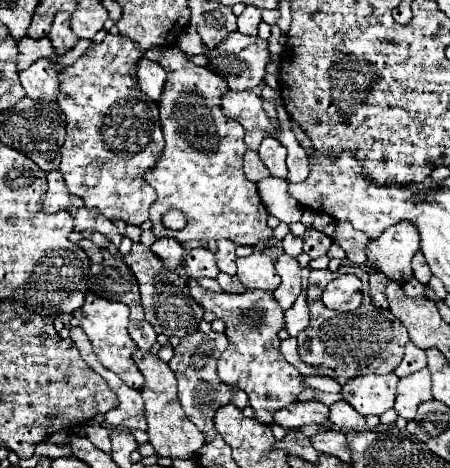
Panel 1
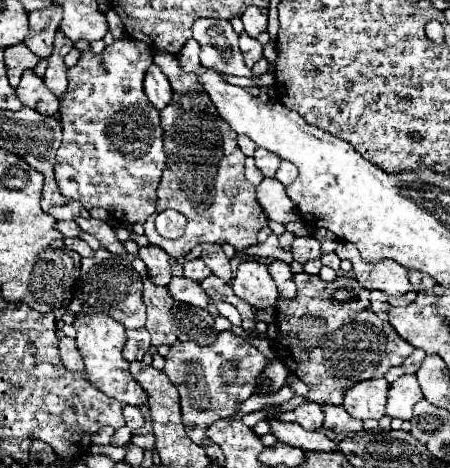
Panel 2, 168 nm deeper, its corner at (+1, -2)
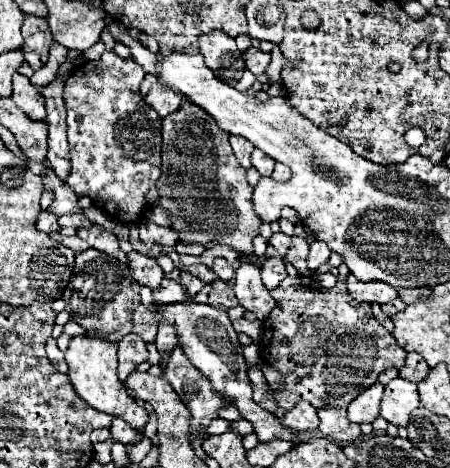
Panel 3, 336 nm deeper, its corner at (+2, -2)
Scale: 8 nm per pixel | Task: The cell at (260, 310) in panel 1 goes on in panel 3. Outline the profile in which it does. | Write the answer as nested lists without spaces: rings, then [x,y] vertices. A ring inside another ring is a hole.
[[[163,277],[163,283],[159,285],[159,289],[153,291],[153,301],[159,303],[159,305],[169,305],[169,303],[181,303],[189,299],[189,295],[183,291],[183,287],[169,279],[169,277]]]

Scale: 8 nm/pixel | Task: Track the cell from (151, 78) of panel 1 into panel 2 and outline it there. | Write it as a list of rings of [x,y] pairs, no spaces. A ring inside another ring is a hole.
[[[156,65],[148,67],[146,77],[144,77],[144,93],[156,109],[166,107],[166,103],[172,99],[172,87],[166,75],[160,71],[160,67]]]

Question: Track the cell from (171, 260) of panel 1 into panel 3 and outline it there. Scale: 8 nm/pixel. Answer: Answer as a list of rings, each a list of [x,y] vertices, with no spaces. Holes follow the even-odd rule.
[[[131,251],[127,255],[129,259],[129,269],[131,269],[131,277],[135,279],[135,283],[139,285],[145,285],[149,289],[155,289],[159,287],[161,279],[165,277],[161,267],[157,265],[157,261],[153,257],[145,257],[145,255],[139,255],[135,251]]]

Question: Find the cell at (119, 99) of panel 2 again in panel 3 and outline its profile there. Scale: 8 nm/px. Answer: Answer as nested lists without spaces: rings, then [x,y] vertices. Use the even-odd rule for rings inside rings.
[[[105,51],[103,57],[99,61],[87,61],[79,67],[73,69],[71,77],[65,83],[65,91],[63,91],[63,99],[65,99],[65,107],[67,107],[67,139],[69,139],[69,155],[71,155],[71,175],[67,177],[67,185],[77,193],[77,195],[89,195],[93,205],[97,209],[101,209],[107,217],[111,217],[117,223],[135,223],[141,221],[149,209],[151,203],[155,203],[159,199],[157,193],[157,179],[159,179],[159,171],[161,171],[161,117],[157,115],[157,111],[153,107],[147,107],[147,103],[143,103],[141,95],[139,95],[139,83],[143,81],[145,71],[143,67],[139,67],[133,59],[125,61],[119,55],[115,55],[113,51]]]

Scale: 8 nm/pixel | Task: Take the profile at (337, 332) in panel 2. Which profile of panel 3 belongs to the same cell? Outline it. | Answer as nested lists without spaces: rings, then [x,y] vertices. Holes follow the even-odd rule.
[[[287,277],[287,279],[281,283],[281,287],[275,289],[275,295],[273,295],[273,297],[275,297],[277,304],[263,323],[264,329],[263,335],[261,335],[261,343],[259,343],[259,351],[261,351],[263,361],[283,375],[285,387],[279,389],[279,391],[275,391],[275,403],[277,403],[279,407],[283,407],[285,411],[289,411],[291,407],[295,407],[301,399],[309,401],[315,409],[321,409],[321,407],[347,407],[361,391],[365,391],[367,387],[371,387],[371,385],[377,381],[377,375],[379,375],[383,369],[389,369],[389,367],[397,367],[397,369],[399,369],[399,367],[403,367],[403,361],[405,361],[405,355],[407,355],[407,353],[395,343],[395,337],[377,323],[377,319],[375,319],[373,313],[371,313],[371,305],[369,305],[369,311],[357,311],[357,307],[355,307],[357,303],[353,303],[353,299],[337,293],[335,289],[333,289],[333,291],[323,291],[323,287],[319,287],[319,281],[317,281],[315,277]]]

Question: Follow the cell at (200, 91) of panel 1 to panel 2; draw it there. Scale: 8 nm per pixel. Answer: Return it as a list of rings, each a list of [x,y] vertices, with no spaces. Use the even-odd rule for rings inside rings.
[[[156,51],[154,63],[164,71],[174,91],[172,101],[160,111],[166,167],[158,185],[156,213],[164,209],[178,209],[186,215],[188,225],[178,241],[170,241],[158,235],[154,229],[154,219],[150,217],[144,223],[146,237],[152,245],[160,245],[170,257],[176,259],[190,253],[198,243],[228,243],[236,251],[256,245],[258,231],[268,225],[268,217],[256,201],[254,187],[244,177],[246,157],[236,143],[236,131],[232,131],[218,115],[214,103],[198,81],[198,75],[180,69],[176,55]],[[220,207],[222,215],[216,215]]]

